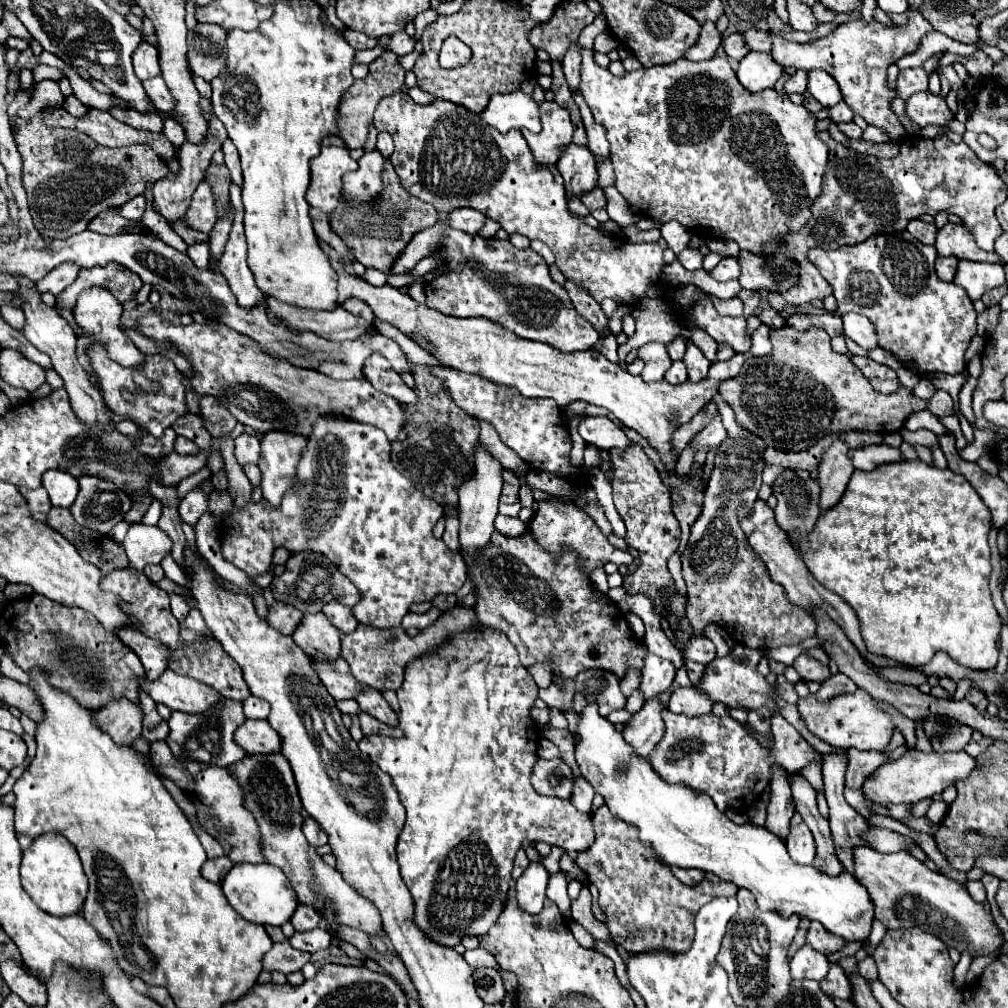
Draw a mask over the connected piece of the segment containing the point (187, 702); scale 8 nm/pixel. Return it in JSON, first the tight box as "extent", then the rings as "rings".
{"extent":[139,669,221,713],"rings":[[[167,669],[155,681],[149,681],[147,677],[139,677],[139,685],[143,691],[151,695],[155,703],[163,703],[171,711],[199,713],[221,699],[221,695],[209,685],[183,677],[171,669]]]}

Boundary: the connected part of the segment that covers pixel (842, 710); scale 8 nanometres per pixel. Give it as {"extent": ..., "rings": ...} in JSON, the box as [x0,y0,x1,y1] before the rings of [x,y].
{"extent":[797,689,895,751],"rings":[[[857,689],[851,695],[837,695],[827,705],[821,705],[815,699],[815,695],[809,695],[807,699],[799,699],[797,707],[809,731],[815,737],[823,739],[825,743],[829,743],[831,747],[845,747],[845,749],[855,747],[863,751],[869,751],[869,749],[883,751],[889,745],[891,735],[895,731],[891,715],[885,713],[881,707],[877,707],[875,699],[865,689]]]}

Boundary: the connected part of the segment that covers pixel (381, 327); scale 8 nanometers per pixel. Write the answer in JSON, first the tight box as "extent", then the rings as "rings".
{"extent":[375,321,441,365],"rings":[[[375,321],[375,329],[387,337],[391,337],[393,341],[399,343],[399,347],[405,351],[405,355],[415,363],[415,365],[441,365],[433,355],[429,355],[425,349],[421,349],[413,339],[409,339],[407,335],[403,335],[401,331],[397,331],[393,325],[387,323],[377,323]]]}

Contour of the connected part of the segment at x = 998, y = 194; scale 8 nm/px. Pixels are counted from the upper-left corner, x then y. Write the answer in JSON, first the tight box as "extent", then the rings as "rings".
{"extent":[765,131,1007,305],"rings":[[[821,131],[819,137],[829,147],[829,165],[823,193],[813,203],[811,221],[805,229],[789,233],[765,247],[765,257],[771,257],[777,253],[781,243],[787,243],[787,255],[799,263],[801,281],[783,293],[787,303],[807,305],[813,299],[833,295],[829,283],[807,259],[807,253],[813,247],[839,249],[843,245],[863,243],[873,235],[901,233],[911,219],[925,213],[935,215],[939,211],[959,215],[981,249],[991,251],[995,239],[1003,233],[995,217],[995,207],[1005,201],[1007,185],[997,171],[991,165],[981,163],[965,143],[953,143],[949,137],[925,139],[921,135],[907,135],[905,141],[901,141],[897,157],[877,159],[843,147],[829,135],[829,131]]]}

